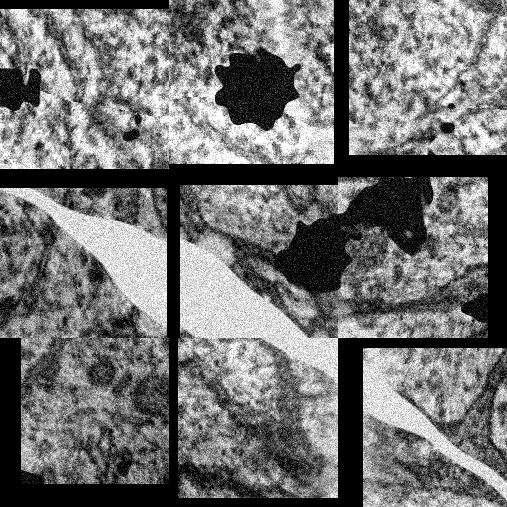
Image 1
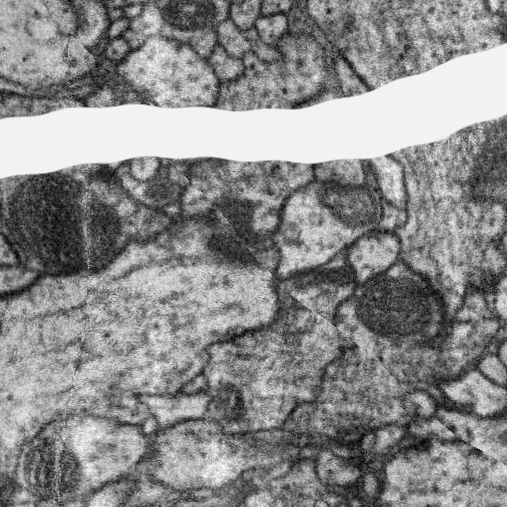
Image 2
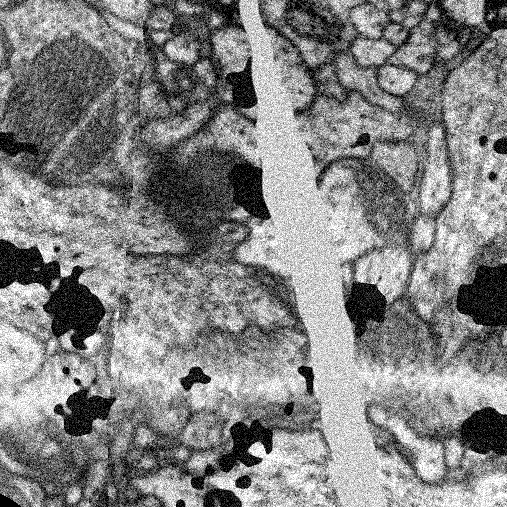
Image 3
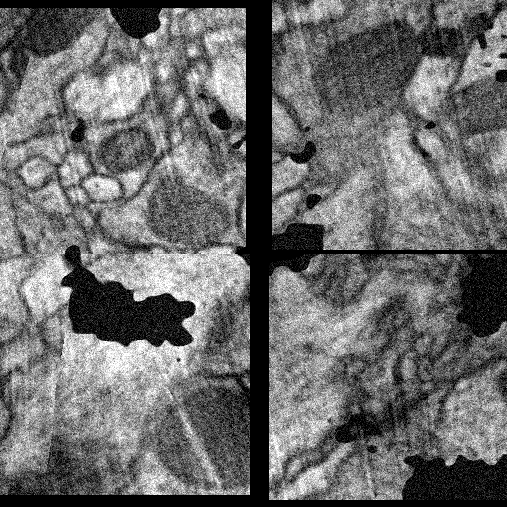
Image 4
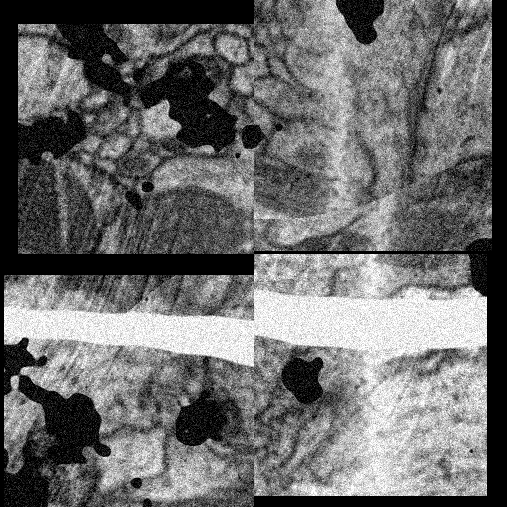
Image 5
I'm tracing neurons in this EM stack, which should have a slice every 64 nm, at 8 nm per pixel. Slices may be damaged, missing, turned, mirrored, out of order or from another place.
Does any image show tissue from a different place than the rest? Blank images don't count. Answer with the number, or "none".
1

